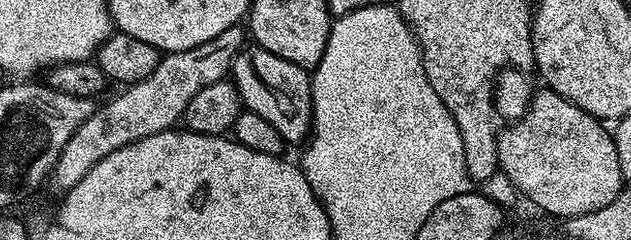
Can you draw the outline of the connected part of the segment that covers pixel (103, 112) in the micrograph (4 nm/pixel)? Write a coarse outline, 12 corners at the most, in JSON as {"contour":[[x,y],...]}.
{"contour":[[237,26],[161,55],[66,142],[67,190],[106,154],[177,127],[190,98],[231,73]]}

